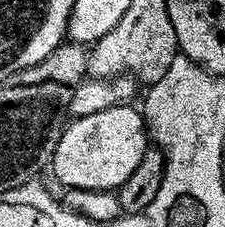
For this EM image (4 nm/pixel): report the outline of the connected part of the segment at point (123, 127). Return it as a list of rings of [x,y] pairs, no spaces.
[[[133,107],[103,110],[80,120],[72,119],[64,127],[63,137],[59,139],[53,161],[54,179],[58,180],[64,189],[118,193],[119,189],[125,186],[149,149],[149,129],[144,113]]]

